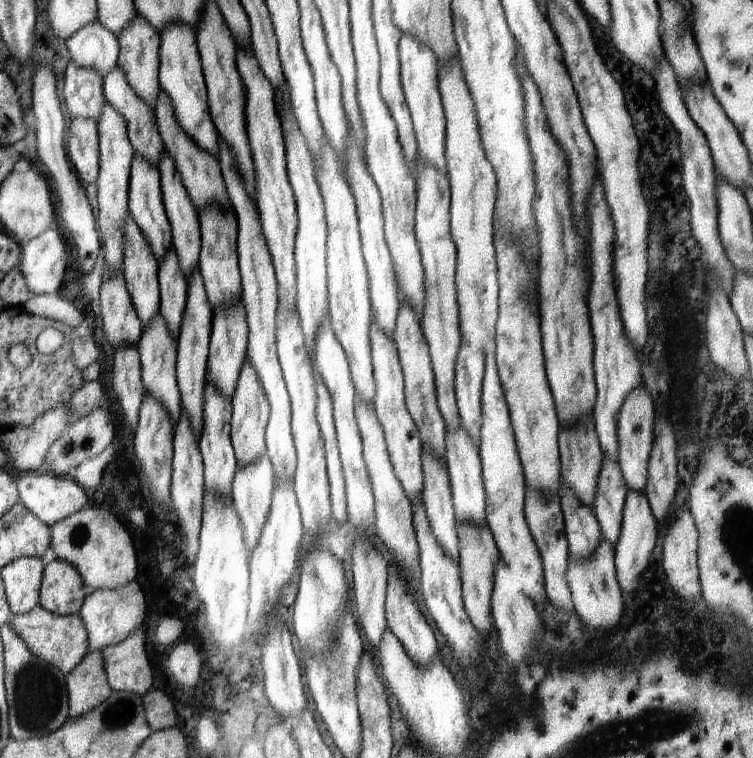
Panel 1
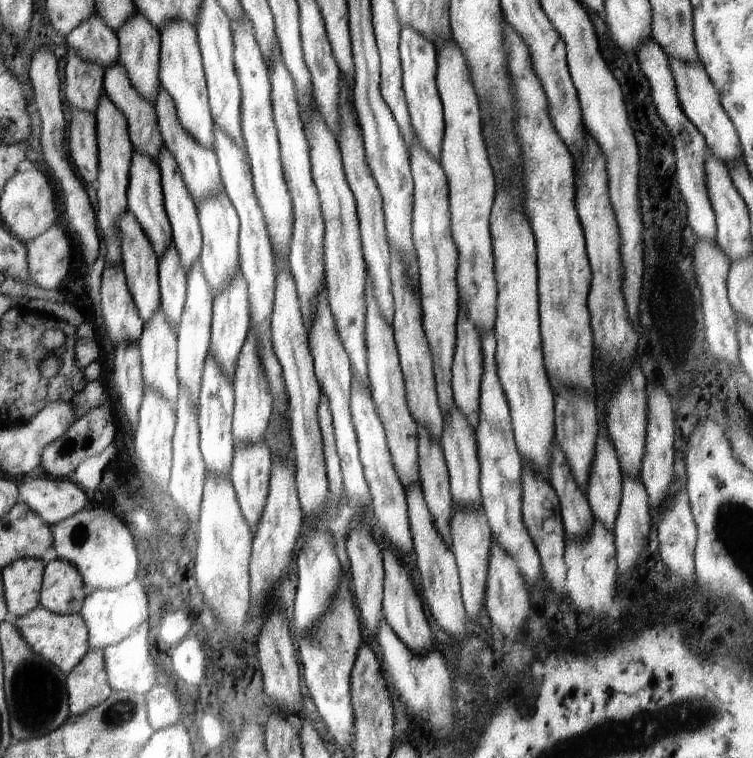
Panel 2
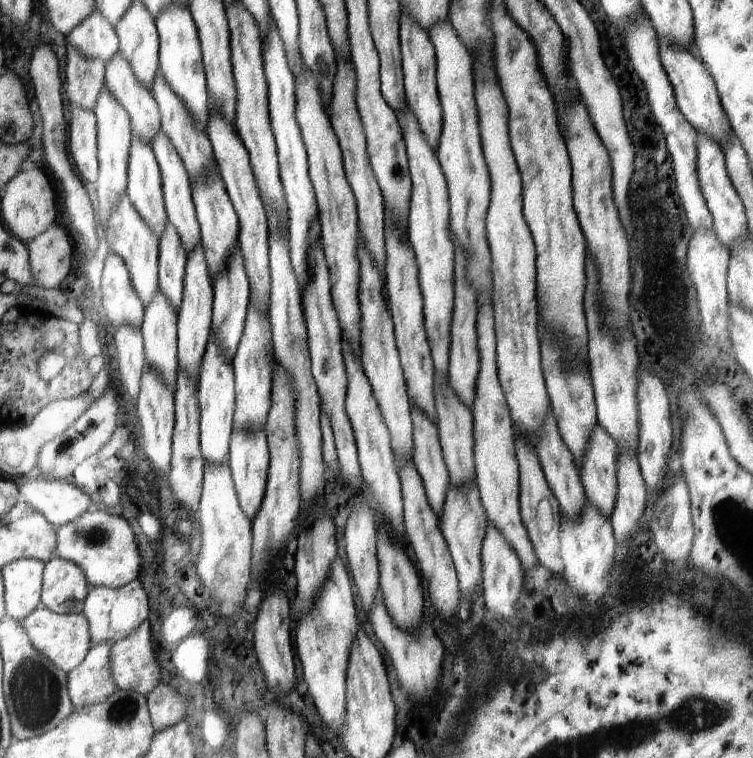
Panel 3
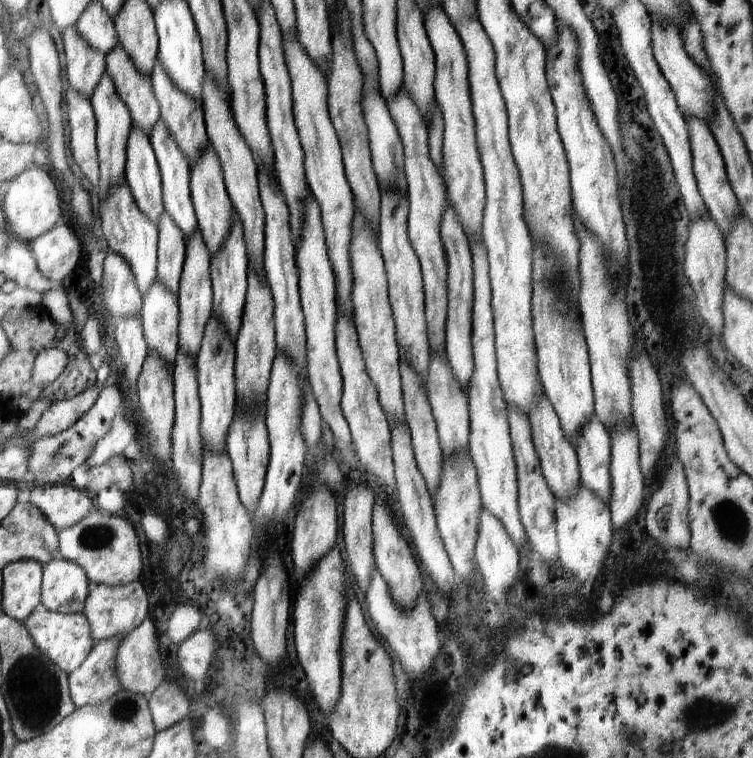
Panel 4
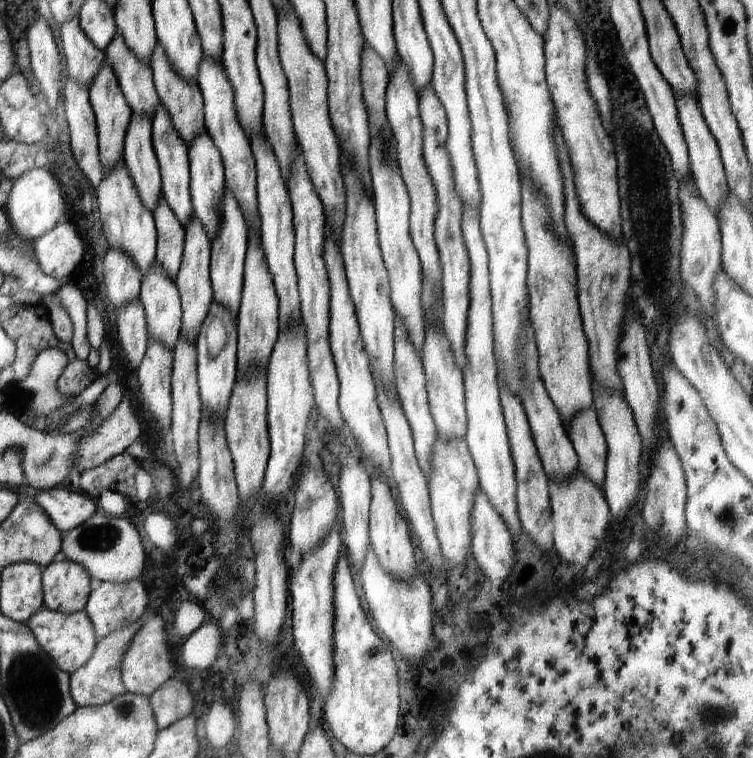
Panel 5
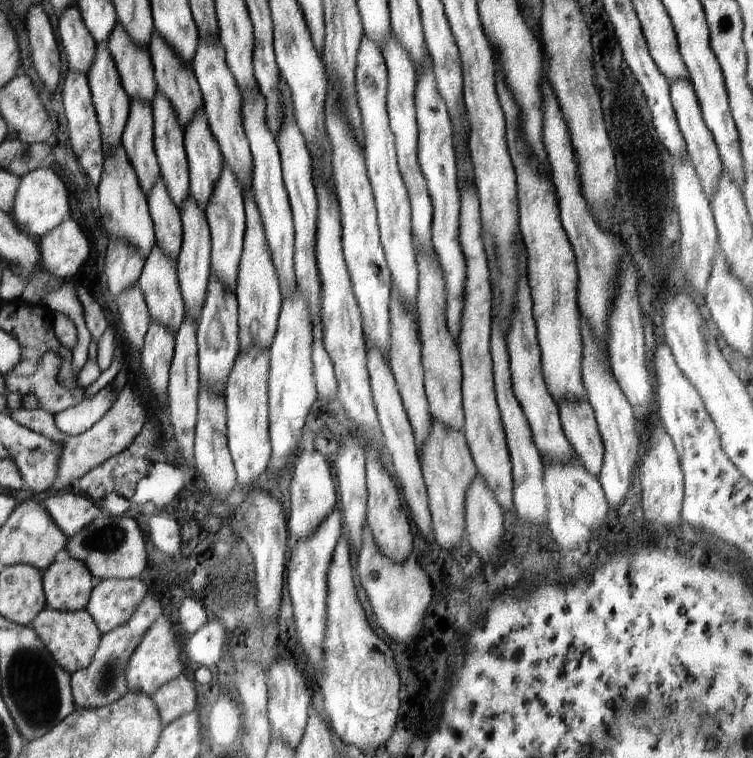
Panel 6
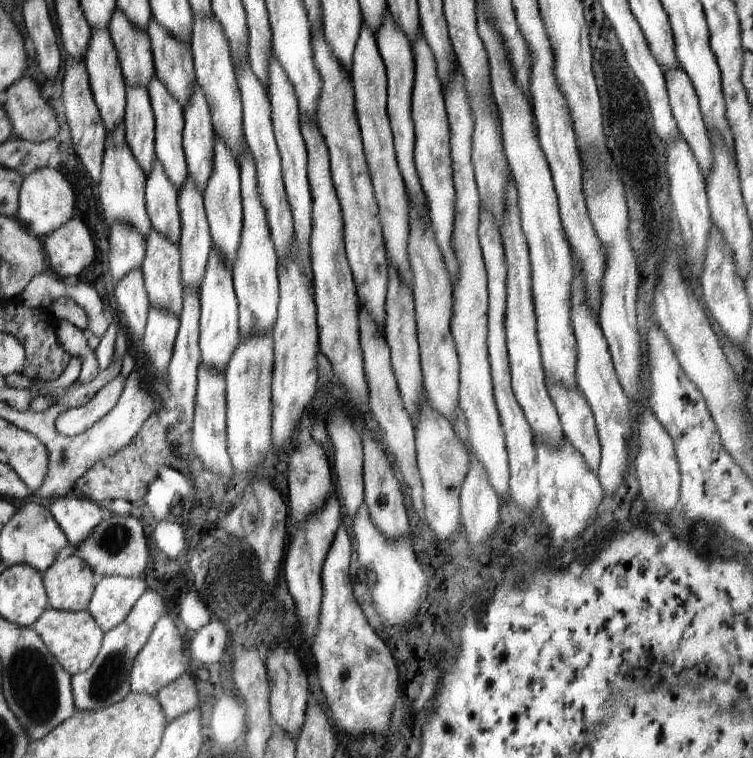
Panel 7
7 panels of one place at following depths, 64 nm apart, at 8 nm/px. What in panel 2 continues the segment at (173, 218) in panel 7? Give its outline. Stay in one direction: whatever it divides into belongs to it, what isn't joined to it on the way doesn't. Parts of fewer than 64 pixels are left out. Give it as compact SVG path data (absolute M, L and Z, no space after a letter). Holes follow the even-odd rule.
M170 238L166 250L159 255L158 282L164 314L172 320L175 329L186 302L186 274L174 238Z

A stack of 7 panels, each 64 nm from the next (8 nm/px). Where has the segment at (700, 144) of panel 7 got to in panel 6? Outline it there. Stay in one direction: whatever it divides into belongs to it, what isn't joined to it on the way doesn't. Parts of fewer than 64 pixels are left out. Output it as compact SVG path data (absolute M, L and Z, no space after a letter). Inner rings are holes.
M678 78L678 80L670 80L669 85L676 120L684 137L687 152L690 154L690 158L692 158L692 164L694 164L696 172L698 172L704 196L710 201L712 194L716 192L716 186L718 186L718 180L720 180L720 174L722 174L722 161L714 137L706 124L704 124L700 104L698 104L698 98L696 98L696 91L691 82L686 78Z

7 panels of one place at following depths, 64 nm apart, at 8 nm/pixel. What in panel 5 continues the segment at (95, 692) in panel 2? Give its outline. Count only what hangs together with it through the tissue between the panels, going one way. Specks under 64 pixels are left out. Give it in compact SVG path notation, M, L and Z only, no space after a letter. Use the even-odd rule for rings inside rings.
M140 618L138 622L131 622L122 630L116 630L116 632L110 633L97 641L93 657L70 677L69 690L72 692L74 702L77 703L78 707L102 706L126 692L121 676L122 656L126 654L126 648L130 646L136 630L142 624L144 622Z

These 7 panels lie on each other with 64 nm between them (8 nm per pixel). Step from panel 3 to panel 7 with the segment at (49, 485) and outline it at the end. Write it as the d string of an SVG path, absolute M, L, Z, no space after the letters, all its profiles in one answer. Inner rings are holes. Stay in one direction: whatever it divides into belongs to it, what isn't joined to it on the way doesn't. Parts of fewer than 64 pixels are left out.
M70 496L61 497L50 504L50 511L58 527L68 536L71 548L76 549L80 542L96 529L103 520L102 510L90 500L76 500Z

